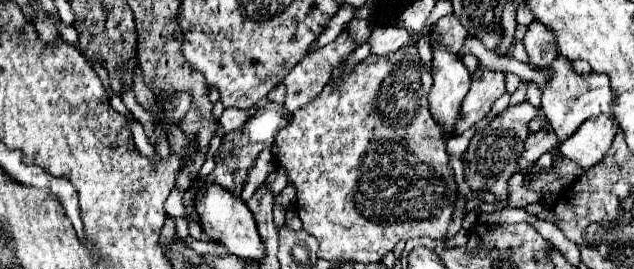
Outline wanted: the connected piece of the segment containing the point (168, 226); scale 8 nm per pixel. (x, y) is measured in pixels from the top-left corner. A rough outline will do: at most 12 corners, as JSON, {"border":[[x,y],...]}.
{"border":[[167,218],[163,224],[161,244],[175,240],[175,218]]}

